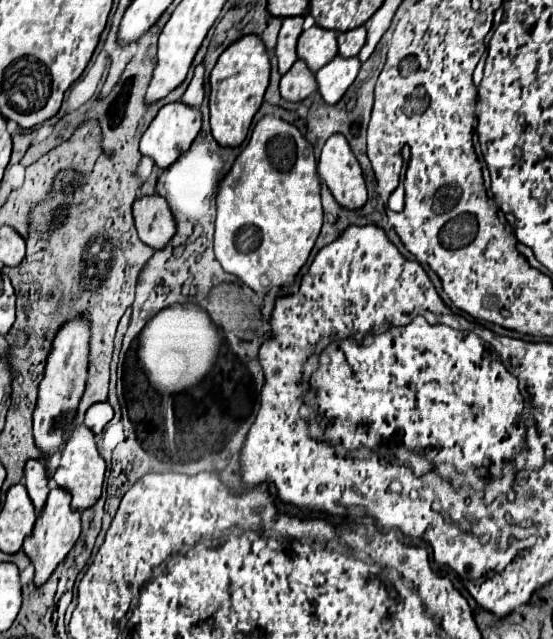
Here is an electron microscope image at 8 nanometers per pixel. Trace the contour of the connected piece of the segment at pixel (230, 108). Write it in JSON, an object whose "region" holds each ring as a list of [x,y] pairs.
{"region":[[[245,36],[231,44],[215,64],[211,72],[211,134],[219,146],[241,146],[251,120],[257,114],[263,94],[269,86],[269,56],[263,42],[257,36]]]}

